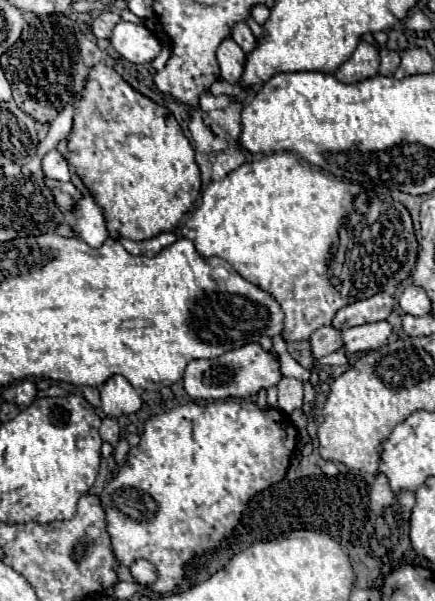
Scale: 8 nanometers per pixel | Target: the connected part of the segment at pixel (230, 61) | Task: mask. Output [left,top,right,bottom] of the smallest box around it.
[217,38,245,82]

